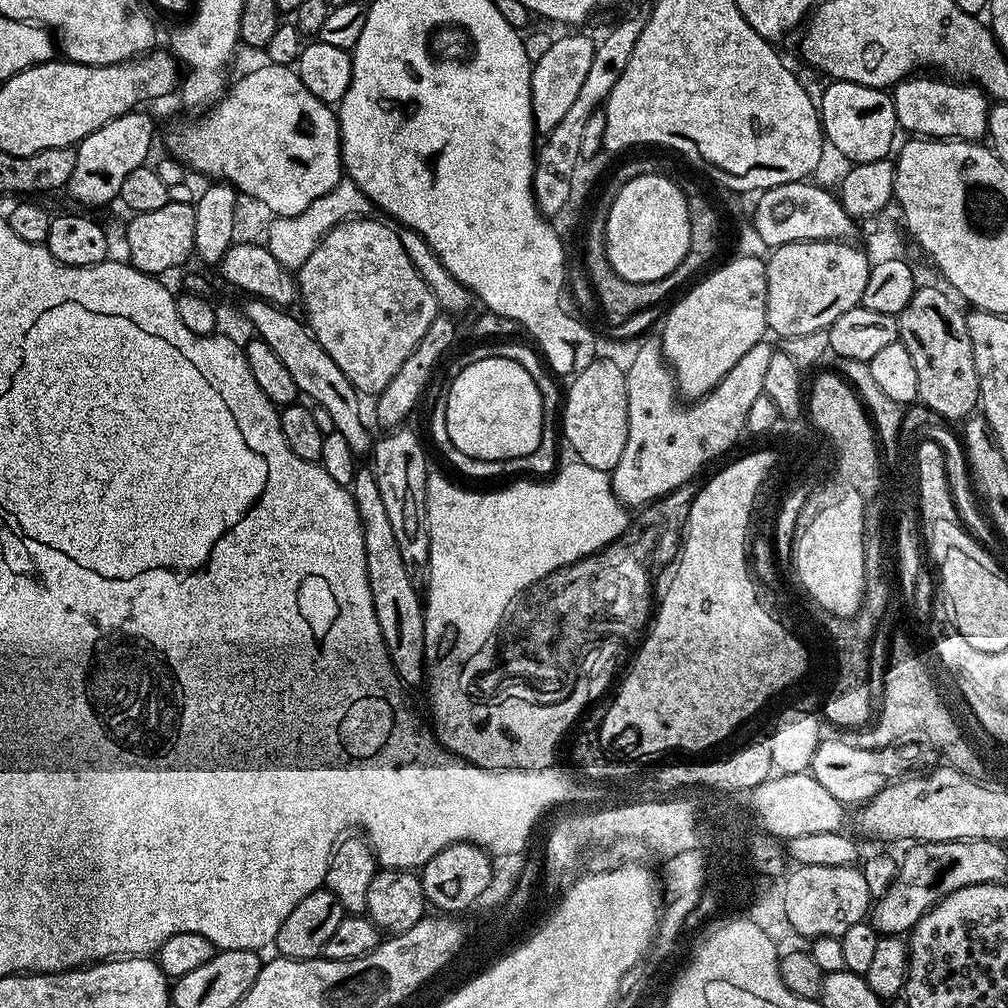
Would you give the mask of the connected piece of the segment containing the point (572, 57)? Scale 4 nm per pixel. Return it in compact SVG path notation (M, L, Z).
M560 36L553 39L550 50L542 54L532 65L530 78L530 98L532 99L532 120L537 133L547 134L562 122L562 117L570 110L578 90L582 90L582 81L590 70L590 61L594 59L596 40L588 36Z

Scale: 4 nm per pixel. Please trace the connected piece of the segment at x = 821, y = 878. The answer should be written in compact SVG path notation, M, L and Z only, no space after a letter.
M801 864L787 873L782 884L782 905L786 918L789 919L789 925L805 938L846 934L850 926L861 923L869 915L873 900L866 888L866 879L861 869L851 864L846 866Z

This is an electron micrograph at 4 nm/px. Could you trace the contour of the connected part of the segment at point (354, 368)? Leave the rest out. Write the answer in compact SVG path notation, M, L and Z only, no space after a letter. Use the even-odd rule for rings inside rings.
M368 219L343 220L331 228L320 239L314 254L302 262L295 277L299 303L304 303L303 315L322 350L334 358L338 370L350 378L357 392L379 394L386 390L394 374L421 342L422 336L438 315L438 305L426 282L422 282L418 270L414 270L414 262L410 262L400 241L400 232L383 219Z

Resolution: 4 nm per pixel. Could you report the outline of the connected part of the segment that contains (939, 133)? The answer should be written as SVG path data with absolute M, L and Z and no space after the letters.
M916 74L895 85L891 97L896 111L897 125L903 131L905 128L908 134L934 140L975 140L977 142L983 141L988 135L990 100L971 82L937 78L932 74Z

